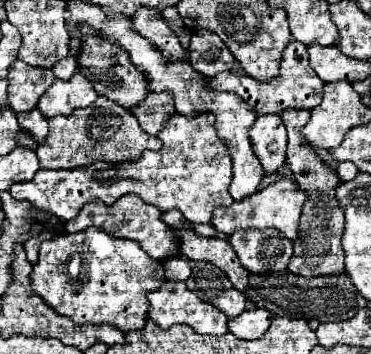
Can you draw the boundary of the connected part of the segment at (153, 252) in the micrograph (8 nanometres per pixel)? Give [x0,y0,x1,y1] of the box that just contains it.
[65,195,175,259]

